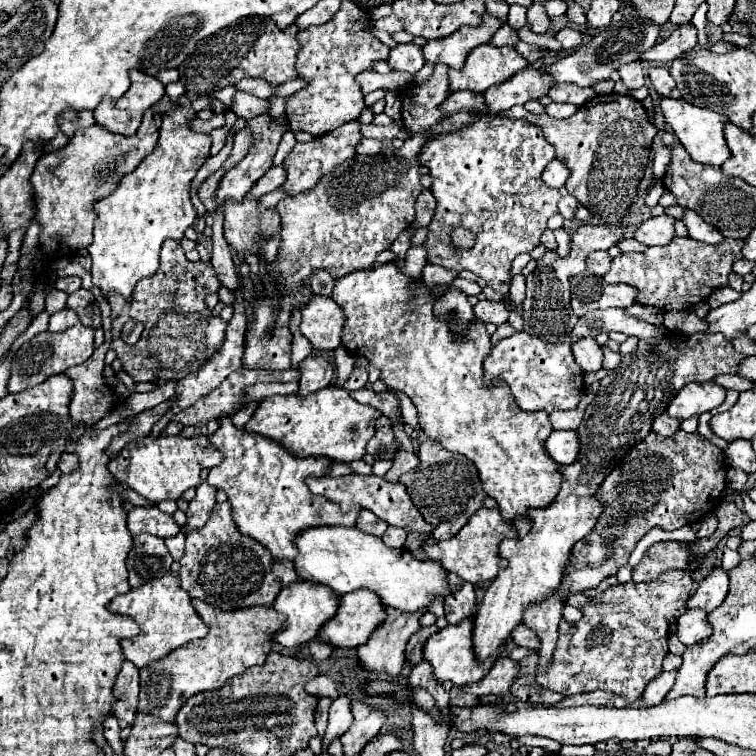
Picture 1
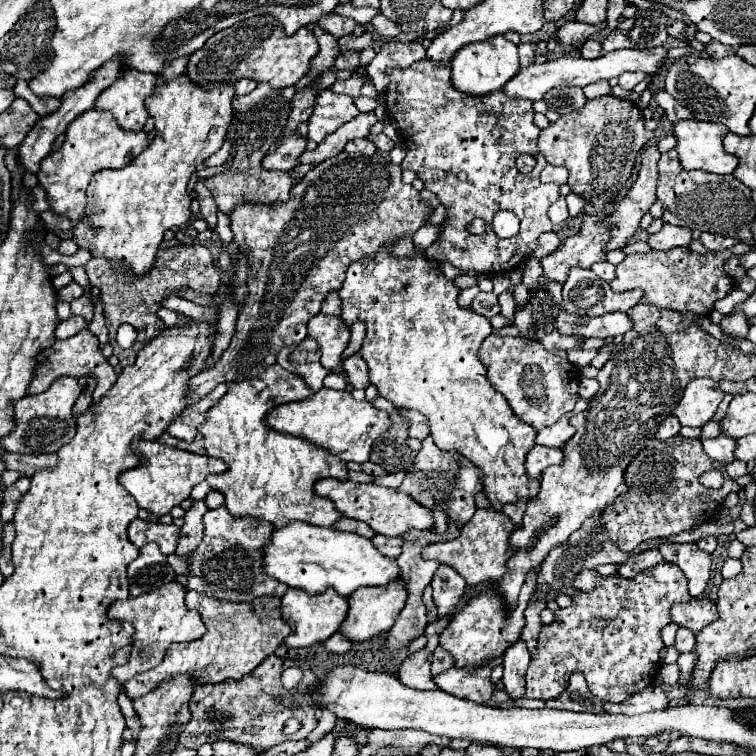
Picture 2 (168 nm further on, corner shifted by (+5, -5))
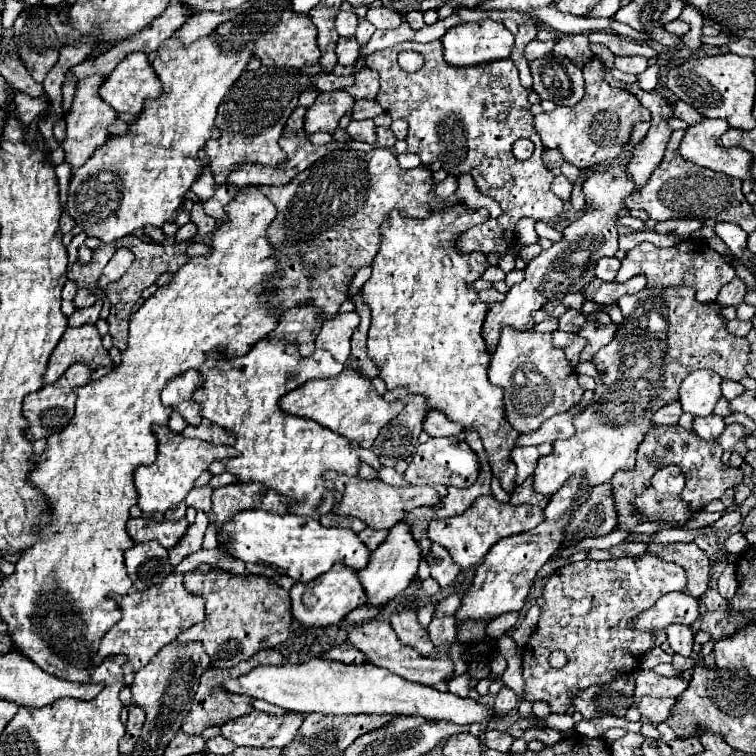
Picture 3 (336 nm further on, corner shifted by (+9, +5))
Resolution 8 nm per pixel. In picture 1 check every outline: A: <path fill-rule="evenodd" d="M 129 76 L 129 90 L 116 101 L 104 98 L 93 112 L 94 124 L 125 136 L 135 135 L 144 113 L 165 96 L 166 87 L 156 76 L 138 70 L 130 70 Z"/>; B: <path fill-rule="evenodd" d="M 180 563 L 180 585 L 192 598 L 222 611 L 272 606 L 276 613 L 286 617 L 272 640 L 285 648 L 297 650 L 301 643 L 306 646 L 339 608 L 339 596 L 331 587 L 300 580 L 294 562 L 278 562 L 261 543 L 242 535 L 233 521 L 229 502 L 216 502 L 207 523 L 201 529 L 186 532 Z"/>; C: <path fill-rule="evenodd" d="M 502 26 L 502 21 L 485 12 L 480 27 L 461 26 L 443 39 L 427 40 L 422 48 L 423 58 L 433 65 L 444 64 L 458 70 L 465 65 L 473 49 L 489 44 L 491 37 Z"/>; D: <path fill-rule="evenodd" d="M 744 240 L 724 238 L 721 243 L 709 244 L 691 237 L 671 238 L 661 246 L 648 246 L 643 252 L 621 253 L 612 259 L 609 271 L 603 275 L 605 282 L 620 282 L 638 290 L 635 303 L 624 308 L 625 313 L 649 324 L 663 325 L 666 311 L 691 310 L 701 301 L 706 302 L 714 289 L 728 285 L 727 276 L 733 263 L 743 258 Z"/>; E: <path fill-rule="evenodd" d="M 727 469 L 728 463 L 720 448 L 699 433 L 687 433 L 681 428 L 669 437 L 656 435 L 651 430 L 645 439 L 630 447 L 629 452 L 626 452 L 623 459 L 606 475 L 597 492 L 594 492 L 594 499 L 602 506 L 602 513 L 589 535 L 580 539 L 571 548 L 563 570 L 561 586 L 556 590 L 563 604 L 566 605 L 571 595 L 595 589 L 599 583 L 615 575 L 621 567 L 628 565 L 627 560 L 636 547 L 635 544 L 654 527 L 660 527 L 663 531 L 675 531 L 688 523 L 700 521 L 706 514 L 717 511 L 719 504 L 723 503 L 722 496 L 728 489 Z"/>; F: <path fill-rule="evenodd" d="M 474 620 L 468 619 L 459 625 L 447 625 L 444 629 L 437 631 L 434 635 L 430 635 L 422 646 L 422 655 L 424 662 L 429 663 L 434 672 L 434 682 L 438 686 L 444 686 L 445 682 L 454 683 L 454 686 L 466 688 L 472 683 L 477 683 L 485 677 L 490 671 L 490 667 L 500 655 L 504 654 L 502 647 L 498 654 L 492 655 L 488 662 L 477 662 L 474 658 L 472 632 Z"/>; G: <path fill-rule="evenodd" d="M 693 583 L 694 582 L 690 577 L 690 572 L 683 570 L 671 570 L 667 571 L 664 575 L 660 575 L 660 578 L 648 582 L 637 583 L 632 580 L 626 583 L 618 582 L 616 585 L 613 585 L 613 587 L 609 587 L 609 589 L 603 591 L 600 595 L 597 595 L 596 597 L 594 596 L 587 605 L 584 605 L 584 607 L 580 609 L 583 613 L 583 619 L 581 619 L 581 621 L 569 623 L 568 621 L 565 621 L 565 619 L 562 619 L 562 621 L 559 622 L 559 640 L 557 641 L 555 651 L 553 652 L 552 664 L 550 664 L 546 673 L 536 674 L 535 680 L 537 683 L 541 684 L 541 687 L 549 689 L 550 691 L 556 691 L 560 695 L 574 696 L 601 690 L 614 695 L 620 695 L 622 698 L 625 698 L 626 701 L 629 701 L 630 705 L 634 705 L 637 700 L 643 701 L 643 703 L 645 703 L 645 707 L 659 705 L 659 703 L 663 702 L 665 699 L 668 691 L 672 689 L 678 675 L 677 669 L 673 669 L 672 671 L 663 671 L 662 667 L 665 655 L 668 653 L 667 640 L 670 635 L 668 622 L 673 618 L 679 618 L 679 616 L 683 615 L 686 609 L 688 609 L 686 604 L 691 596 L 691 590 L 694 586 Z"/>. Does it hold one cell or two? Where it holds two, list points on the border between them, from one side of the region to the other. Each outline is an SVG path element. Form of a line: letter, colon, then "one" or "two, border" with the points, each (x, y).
A: one
B: two, border (299, 579), (285, 586), (276, 595), (272, 605)
C: one
D: two, border (635, 302), (643, 305), (649, 304), (659, 309), (662, 313)
E: one
F: one
G: two, border (663, 671), (644, 686), (638, 699)

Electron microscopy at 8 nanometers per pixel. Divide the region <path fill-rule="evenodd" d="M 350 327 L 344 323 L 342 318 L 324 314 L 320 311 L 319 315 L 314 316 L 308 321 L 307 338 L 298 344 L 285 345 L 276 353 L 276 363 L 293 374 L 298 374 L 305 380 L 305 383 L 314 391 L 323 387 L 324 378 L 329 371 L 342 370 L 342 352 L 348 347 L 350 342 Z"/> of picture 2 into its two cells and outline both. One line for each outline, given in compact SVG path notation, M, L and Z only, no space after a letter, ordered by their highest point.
M324 314L314 316L308 321L307 337L316 339L319 344L321 357L320 364L329 371L342 370L342 352L350 342L350 327L342 318Z
M307 337L298 344L285 345L276 353L276 363L293 374L298 374L314 391L323 387L329 370L320 364L321 351L316 339Z

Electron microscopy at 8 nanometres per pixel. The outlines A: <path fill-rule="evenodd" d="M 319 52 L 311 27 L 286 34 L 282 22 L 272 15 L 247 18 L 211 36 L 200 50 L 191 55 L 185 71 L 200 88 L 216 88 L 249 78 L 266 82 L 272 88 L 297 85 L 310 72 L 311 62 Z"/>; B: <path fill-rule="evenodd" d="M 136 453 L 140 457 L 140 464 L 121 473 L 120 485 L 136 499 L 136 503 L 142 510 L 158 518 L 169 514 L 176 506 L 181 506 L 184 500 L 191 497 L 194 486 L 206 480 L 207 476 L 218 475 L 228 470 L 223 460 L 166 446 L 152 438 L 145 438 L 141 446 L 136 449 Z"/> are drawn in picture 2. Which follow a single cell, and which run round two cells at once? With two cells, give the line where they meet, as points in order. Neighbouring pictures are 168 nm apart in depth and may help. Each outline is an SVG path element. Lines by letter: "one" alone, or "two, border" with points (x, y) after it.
A: one
B: one

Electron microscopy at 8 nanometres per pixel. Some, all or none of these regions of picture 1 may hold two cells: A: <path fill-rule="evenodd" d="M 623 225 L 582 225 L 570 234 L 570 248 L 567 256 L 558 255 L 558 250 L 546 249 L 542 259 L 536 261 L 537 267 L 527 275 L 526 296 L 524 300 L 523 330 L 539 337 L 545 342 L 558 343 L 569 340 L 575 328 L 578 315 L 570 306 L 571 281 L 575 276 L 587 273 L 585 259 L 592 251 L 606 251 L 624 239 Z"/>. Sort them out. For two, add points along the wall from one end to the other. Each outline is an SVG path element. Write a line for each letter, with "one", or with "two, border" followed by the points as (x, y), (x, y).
A: one

